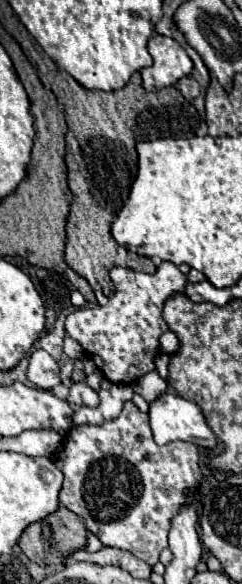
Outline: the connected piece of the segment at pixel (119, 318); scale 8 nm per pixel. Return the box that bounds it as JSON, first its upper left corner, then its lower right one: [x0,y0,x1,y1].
[65,262,187,384]

